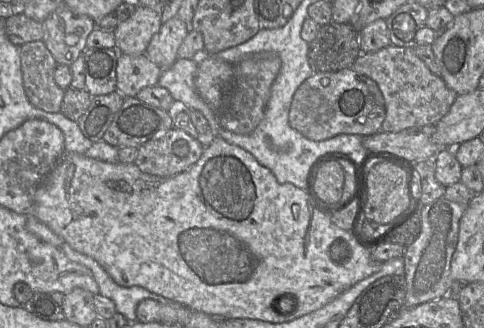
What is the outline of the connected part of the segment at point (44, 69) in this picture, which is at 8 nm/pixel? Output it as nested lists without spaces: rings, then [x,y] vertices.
[[[43,41],[19,47],[23,86],[29,102],[46,112],[60,112],[64,91],[54,80],[57,66]]]

